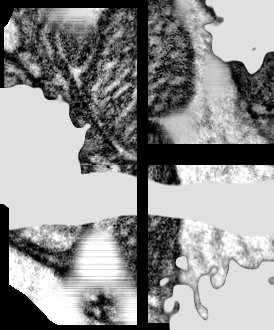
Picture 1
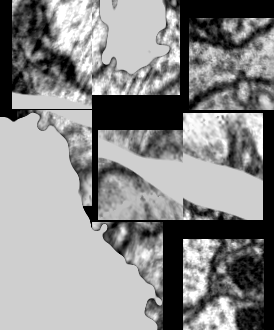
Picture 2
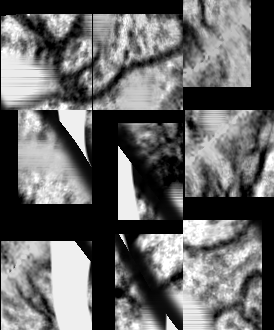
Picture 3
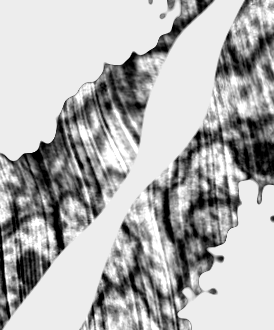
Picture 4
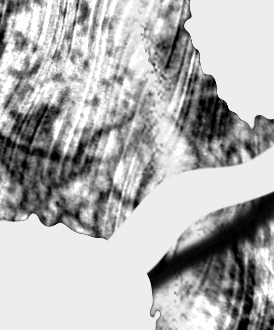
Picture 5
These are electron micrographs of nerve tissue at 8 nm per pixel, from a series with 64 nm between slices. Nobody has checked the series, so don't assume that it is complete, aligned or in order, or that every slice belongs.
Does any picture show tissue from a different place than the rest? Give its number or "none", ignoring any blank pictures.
1

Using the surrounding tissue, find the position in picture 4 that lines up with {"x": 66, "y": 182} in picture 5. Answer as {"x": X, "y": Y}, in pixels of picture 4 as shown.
{"x": 64, "y": 168}

